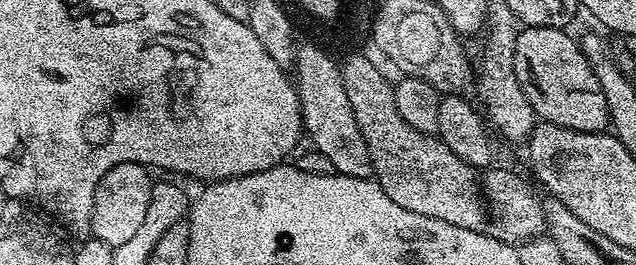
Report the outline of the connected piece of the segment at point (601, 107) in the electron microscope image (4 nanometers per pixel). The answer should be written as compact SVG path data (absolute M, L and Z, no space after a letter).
M526 27L517 39L516 75L535 116L543 122L558 124L580 132L603 132L609 126L607 101L600 89L600 81L592 73L587 58L582 53L581 44L572 39L567 30L557 27Z

